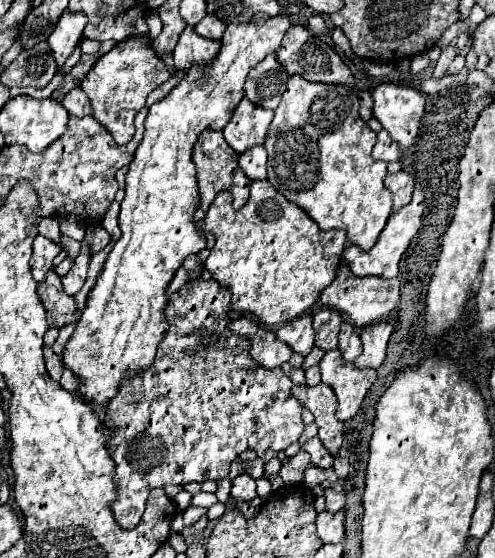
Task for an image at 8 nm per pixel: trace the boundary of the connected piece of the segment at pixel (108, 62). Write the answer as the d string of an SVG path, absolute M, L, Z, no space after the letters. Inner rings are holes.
M127 39L103 57L99 57L79 87L87 93L91 101L93 117L113 135L117 145L125 145L135 133L133 119L137 111L145 105L147 95L157 89L169 75L171 73L167 71L163 59L157 57L151 45L143 45L137 39Z

